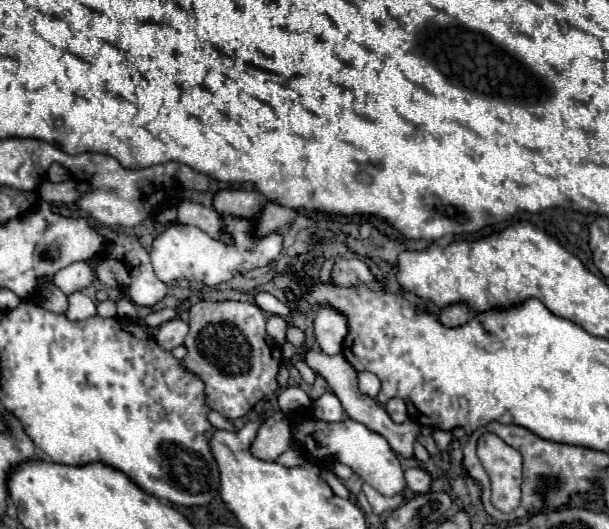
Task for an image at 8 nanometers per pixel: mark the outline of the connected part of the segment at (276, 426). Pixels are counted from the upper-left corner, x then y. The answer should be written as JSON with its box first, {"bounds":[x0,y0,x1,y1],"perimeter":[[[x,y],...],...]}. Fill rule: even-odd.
{"bounds":[252,413,292,461],"perimeter":[[[274,413],[260,425],[258,435],[252,443],[252,455],[262,461],[276,461],[292,443],[290,419],[284,413]]]}

